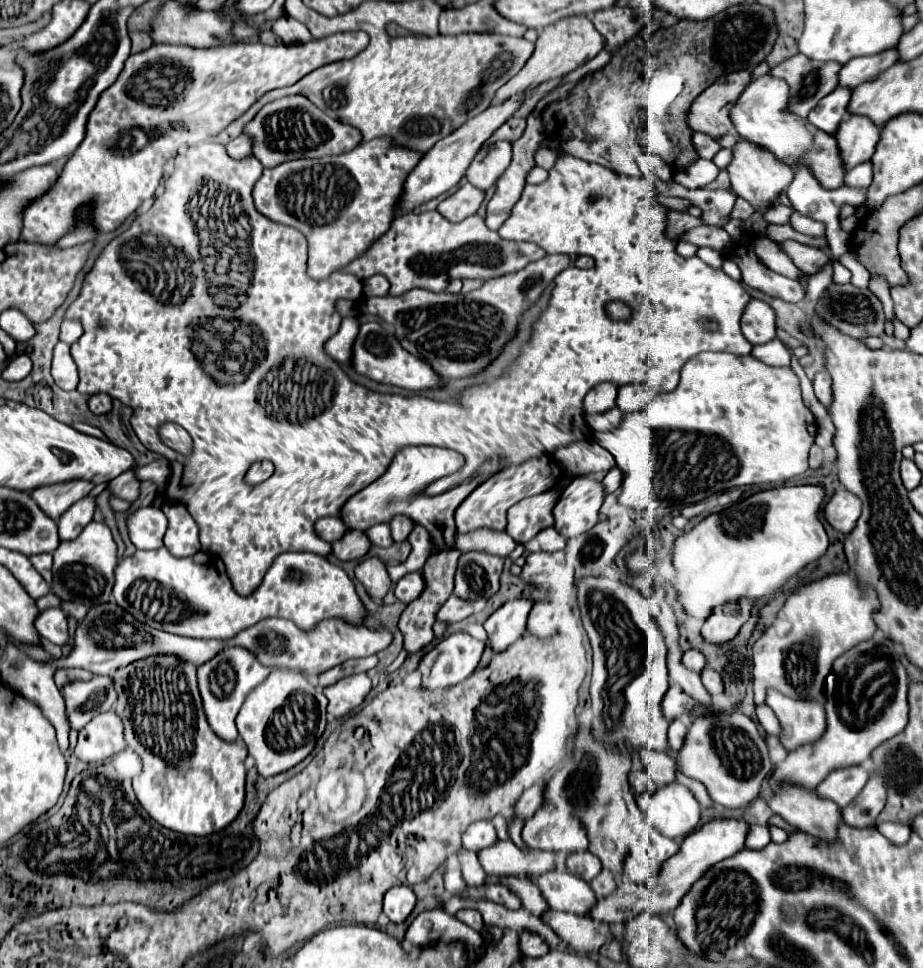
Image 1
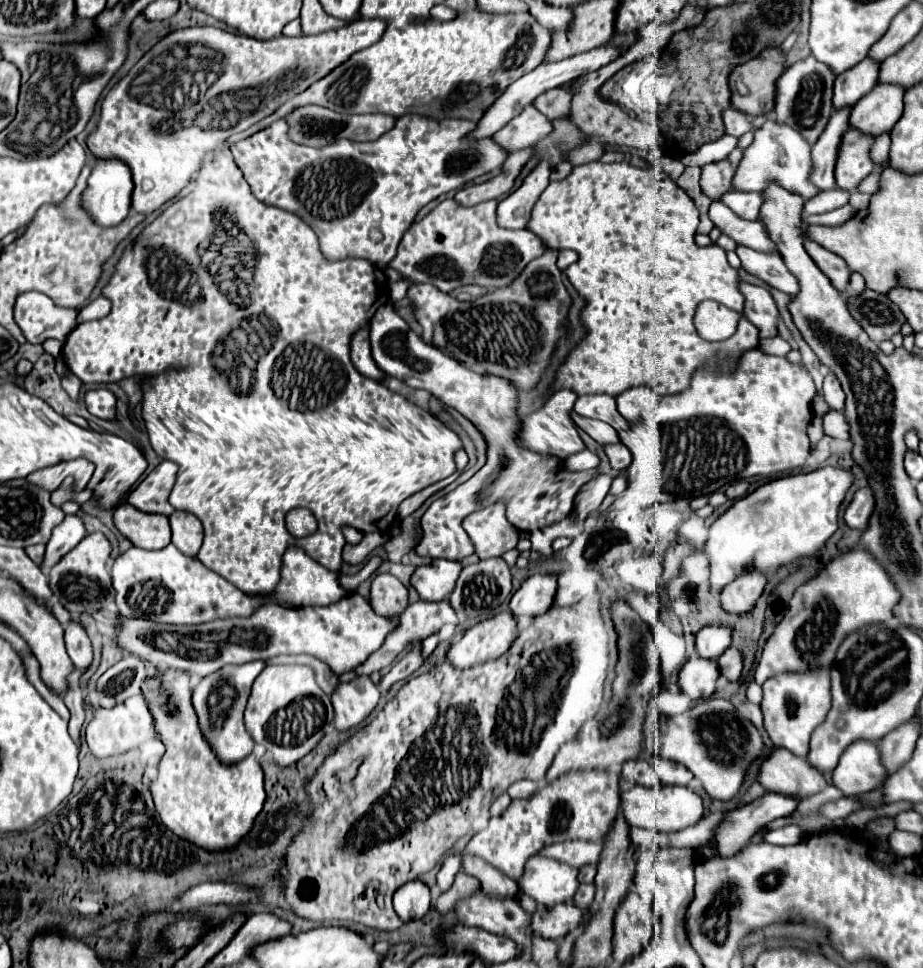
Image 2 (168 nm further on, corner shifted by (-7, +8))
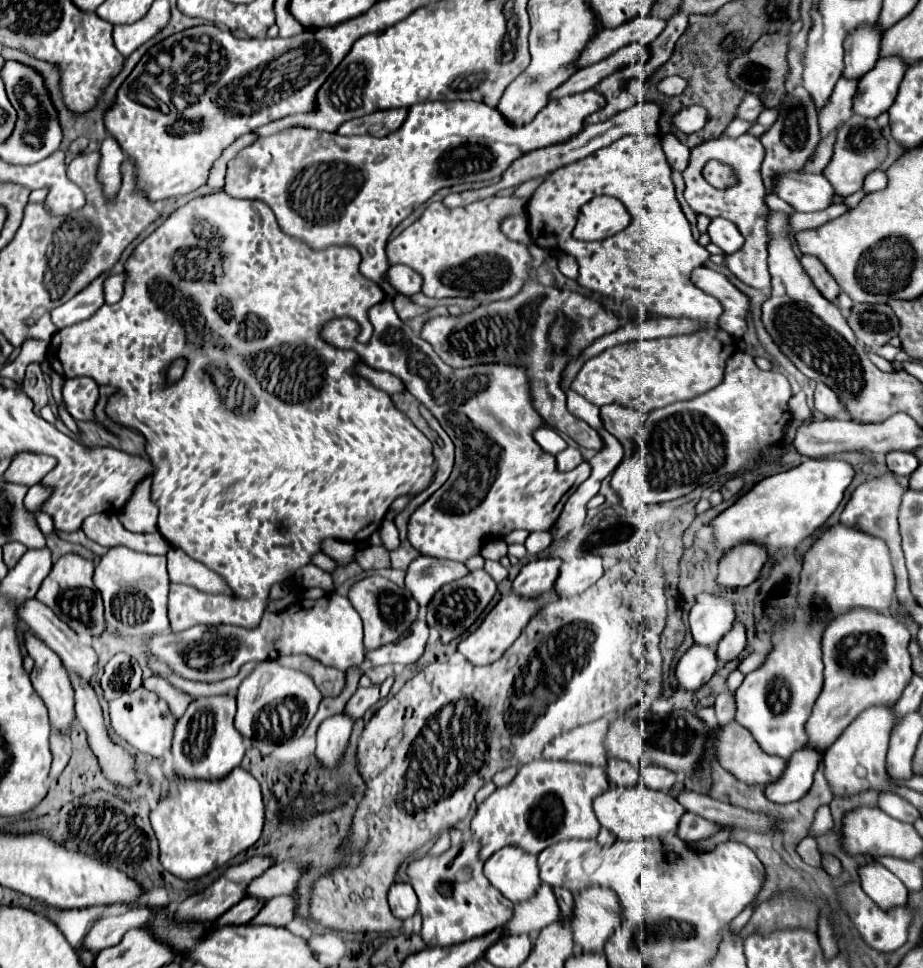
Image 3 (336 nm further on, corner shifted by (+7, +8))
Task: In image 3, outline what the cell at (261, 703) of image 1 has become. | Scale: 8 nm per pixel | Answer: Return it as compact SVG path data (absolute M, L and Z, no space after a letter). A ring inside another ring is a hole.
M264 662L240 684L236 698L236 730L244 736L250 746L260 750L262 756L268 756L276 744L282 744L286 738L294 736L296 728L304 722L306 714L316 714L322 694L320 690L316 690L312 678L308 678L304 672L284 668L274 662Z

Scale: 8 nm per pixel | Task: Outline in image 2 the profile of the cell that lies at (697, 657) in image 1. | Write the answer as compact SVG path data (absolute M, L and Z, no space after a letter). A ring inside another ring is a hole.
M720 622L704 626L696 634L696 652L702 658L718 660L730 644L732 644L732 630L730 630L730 626L720 624Z

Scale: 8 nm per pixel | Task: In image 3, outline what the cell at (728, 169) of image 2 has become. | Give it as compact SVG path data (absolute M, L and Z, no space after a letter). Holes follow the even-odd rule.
M742 134L734 140L726 138L726 136L720 136L716 140L704 142L704 144L690 150L690 162L688 162L688 168L682 172L682 176L684 176L684 182L686 182L684 198L694 212L696 212L696 208L706 208L708 216L722 216L726 220L732 220L738 226L738 230L742 232L742 236L746 238L746 244L738 252L726 256L726 266L730 268L730 272L752 288L770 290L770 272L768 272L768 266L766 266L766 258L768 258L768 252L766 252L766 240L768 240L768 236L766 236L766 216L768 216L770 210L764 202L766 188L764 188L764 182L762 182L762 176L760 176L762 160L764 160L764 148L762 148L758 138L754 138L750 134ZM708 160L726 162L734 170L736 184L728 186L724 190L714 188L702 176L702 168Z

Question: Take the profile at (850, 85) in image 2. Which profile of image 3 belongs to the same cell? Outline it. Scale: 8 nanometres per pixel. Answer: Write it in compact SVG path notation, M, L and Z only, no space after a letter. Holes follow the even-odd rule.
M864 26L860 30L854 30L844 44L846 68L842 76L860 78L868 70L872 70L872 66L878 60L880 40L882 40L882 34L876 30L876 26Z

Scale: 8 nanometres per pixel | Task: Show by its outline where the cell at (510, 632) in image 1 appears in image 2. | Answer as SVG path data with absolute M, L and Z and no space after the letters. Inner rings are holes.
M532 574L524 580L520 590L510 600L510 610L514 616L538 616L544 614L556 596L556 576L554 574Z

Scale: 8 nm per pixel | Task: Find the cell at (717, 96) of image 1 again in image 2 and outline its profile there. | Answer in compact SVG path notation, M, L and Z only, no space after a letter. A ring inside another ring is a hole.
M766 48L762 50L762 54L758 54L758 58L748 60L746 64L740 64L734 68L734 72L730 74L730 88L732 88L732 106L738 110L744 110L754 118L754 128L760 128L766 122L766 116L758 116L758 114L770 114L774 110L776 104L776 80L782 76L782 72L786 70L786 56L780 48ZM760 94L762 94L762 110L760 110Z

